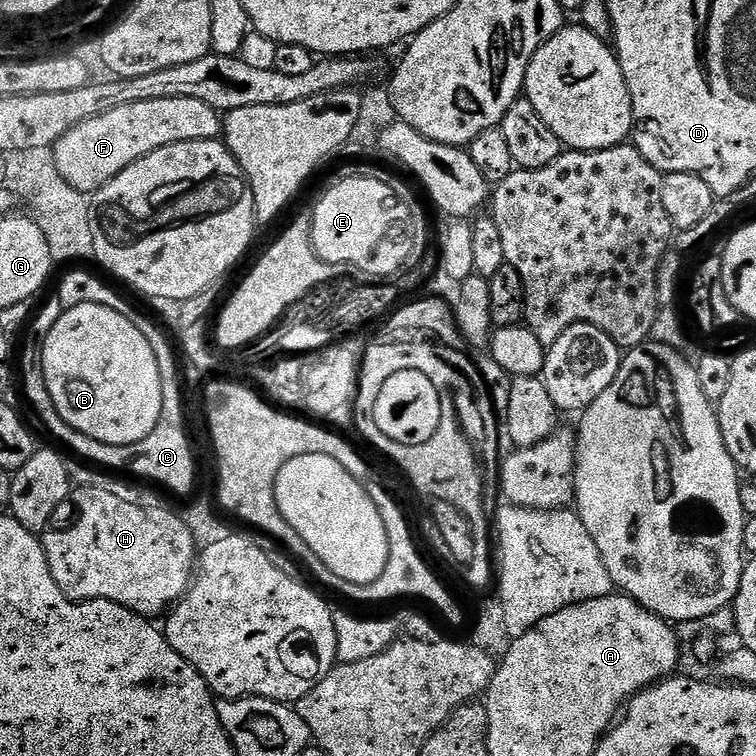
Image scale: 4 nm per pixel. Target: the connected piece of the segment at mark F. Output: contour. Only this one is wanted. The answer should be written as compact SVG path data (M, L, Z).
M158 98L157 100L137 100L126 104L118 104L109 107L98 116L91 116L83 120L77 128L72 128L54 145L56 165L78 191L91 194L97 192L106 182L110 182L119 172L126 170L136 160L140 160L146 154L158 150L162 146L170 146L187 140L214 140L221 135L222 116L215 112L206 102L198 102L198 98Z

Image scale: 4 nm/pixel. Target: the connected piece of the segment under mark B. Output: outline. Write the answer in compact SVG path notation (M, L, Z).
M98 304L64 310L44 337L40 369L44 371L44 385L48 387L58 414L71 428L92 440L109 444L115 450L142 442L158 426L164 401L162 378L150 342L146 342L142 330L138 330L129 317L114 314L114 310Z

